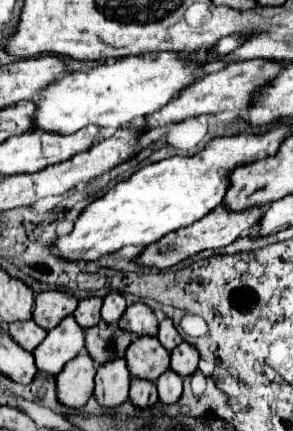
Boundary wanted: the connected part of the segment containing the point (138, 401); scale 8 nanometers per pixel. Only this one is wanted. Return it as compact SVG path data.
M132 379L130 383L130 403L136 409L150 409L158 401L156 385L142 379Z

